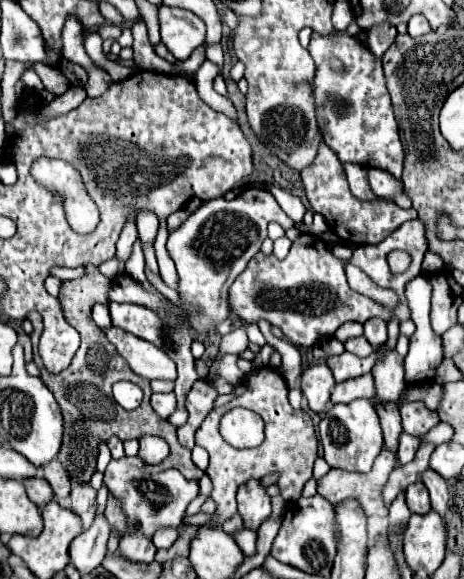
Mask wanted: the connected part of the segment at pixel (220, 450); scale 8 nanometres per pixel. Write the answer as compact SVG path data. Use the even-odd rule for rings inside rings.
M261 368L255 374L251 374L245 380L245 384L247 384L247 392L243 392L237 400L231 400L225 406L213 408L195 434L195 444L205 448L211 456L209 468L205 473L213 482L211 498L215 500L217 510L215 510L215 518L211 518L211 522L205 524L207 528L221 528L221 524L237 512L235 510L235 490L239 484L247 482L249 478L263 478L273 472L279 472L281 496L285 500L295 500L295 498L301 498L303 484L313 476L313 462L317 458L315 428L307 412L295 410L289 404L289 387L283 376L271 368ZM235 406L249 408L261 414L261 418L265 420L265 442L259 448L237 450L229 446L227 442L221 442L219 418L225 414L225 410L231 410Z

